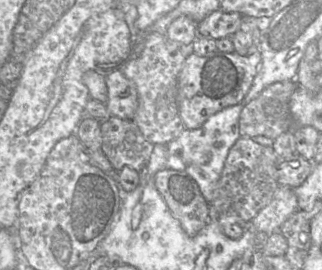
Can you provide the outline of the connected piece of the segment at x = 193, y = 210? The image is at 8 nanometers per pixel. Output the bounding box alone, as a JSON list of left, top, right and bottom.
[154,168,209,236]

